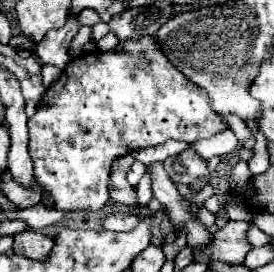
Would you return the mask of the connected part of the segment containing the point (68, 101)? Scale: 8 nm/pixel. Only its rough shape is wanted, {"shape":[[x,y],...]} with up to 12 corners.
{"shape":[[153,37],[83,53],[29,119],[57,211],[111,163],[227,129]]}

